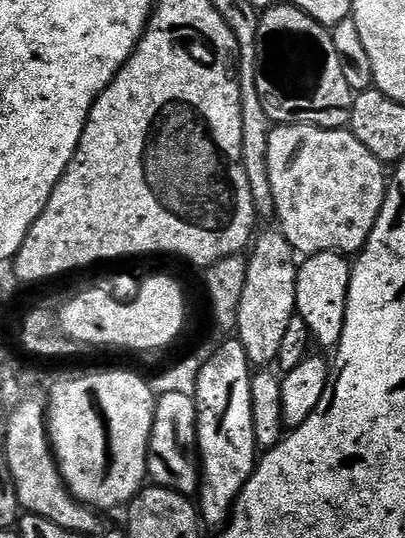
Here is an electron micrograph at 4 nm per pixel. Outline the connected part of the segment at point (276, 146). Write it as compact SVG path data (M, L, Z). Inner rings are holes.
M278 124L271 129L267 158L276 222L291 248L302 256L333 250L347 256L357 255L365 246L386 199L388 170L382 161L372 156L349 128L329 130L297 124Z

